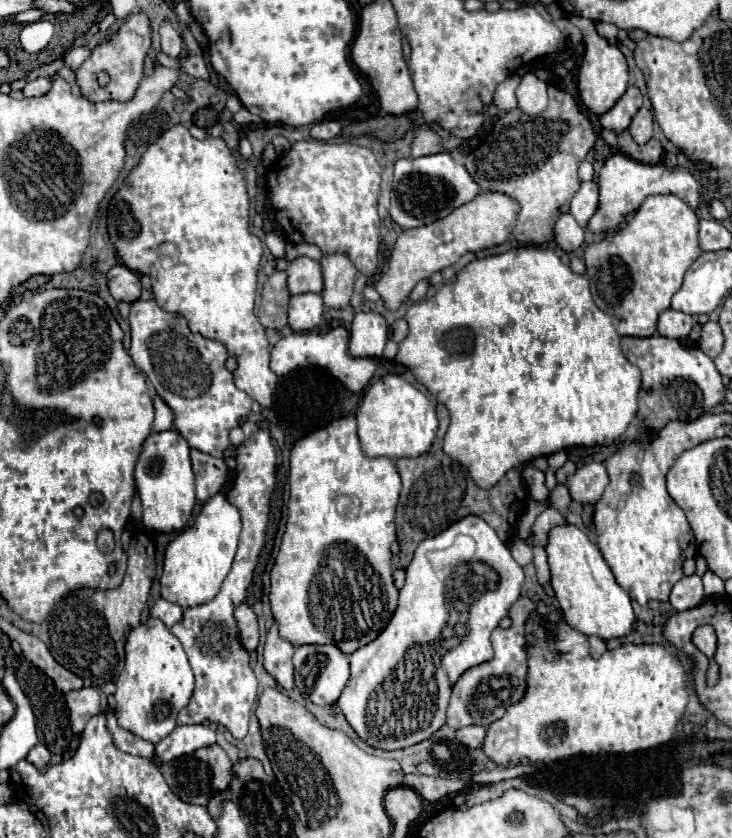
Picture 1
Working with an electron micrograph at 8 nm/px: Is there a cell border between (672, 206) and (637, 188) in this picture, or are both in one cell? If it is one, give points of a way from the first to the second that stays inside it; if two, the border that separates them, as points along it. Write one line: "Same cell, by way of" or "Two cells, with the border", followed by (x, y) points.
Two cells, with the border (631, 216), (637, 212), (641, 204), (649, 196), (663, 194), (674, 194), (681, 198), (681, 200), (685, 200), (695, 210)

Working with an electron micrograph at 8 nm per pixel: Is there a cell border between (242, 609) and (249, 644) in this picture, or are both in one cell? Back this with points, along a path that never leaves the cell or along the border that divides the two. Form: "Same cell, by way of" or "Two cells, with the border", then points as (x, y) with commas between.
Same cell, by way of (247, 643)

